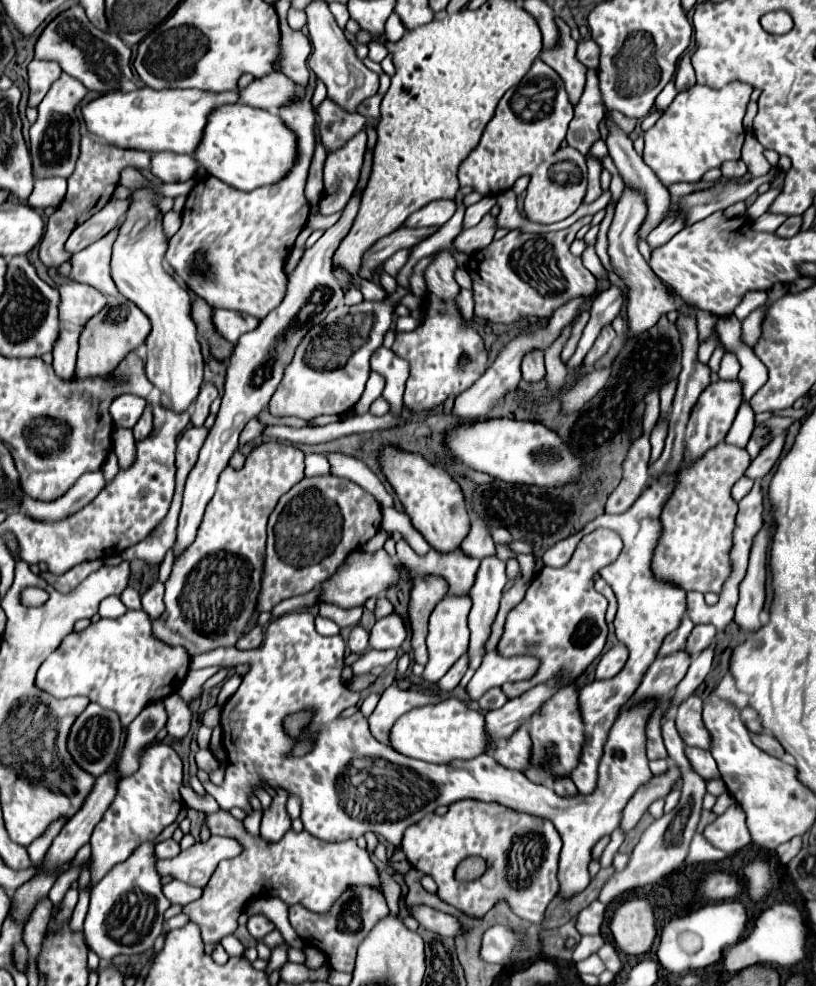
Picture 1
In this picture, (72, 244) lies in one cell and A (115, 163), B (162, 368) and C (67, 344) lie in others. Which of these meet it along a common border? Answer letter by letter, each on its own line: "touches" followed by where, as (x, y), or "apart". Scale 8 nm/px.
A: touches (80, 224)
B: touches (126, 212)
C: apart

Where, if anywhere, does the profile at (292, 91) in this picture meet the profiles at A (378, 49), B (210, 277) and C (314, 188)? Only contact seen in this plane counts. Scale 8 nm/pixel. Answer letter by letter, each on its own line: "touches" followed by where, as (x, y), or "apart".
A: apart
B: touches (291, 101)
C: apart

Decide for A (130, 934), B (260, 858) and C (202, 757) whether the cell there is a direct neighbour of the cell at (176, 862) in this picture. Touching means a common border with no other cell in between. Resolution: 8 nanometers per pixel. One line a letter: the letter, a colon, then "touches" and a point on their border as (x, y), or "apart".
A: touches (155, 869)
B: touches (226, 858)
C: apart

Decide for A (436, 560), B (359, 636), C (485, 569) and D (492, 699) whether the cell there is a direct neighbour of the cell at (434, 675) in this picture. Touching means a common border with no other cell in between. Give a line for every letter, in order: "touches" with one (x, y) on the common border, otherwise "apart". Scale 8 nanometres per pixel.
A: touches (457, 595)
B: apart
C: touches (467, 623)
D: apart

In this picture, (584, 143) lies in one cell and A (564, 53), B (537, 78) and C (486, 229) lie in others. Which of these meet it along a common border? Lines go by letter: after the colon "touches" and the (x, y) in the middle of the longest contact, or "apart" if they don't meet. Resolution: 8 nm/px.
A: touches (583, 89)
B: touches (569, 122)
C: apart

